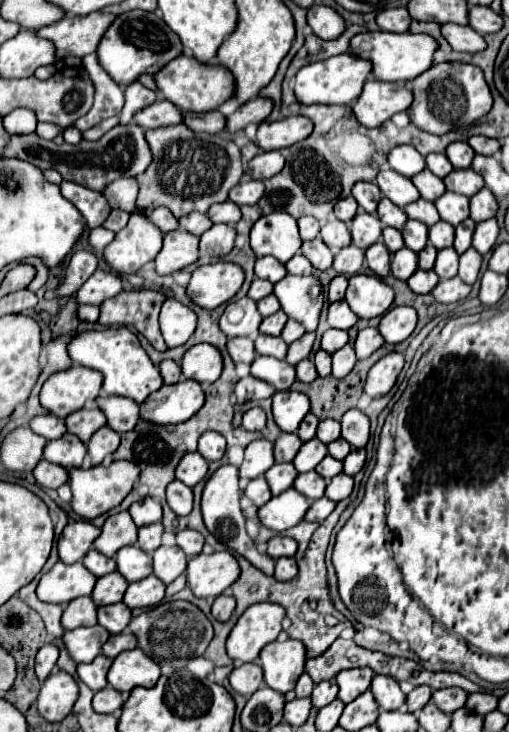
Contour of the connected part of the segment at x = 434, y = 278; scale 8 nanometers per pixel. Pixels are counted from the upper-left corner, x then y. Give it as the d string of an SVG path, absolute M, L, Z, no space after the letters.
M417 270L409 280L409 288L415 292L415 294L429 294L439 282L439 276L433 272L433 270Z

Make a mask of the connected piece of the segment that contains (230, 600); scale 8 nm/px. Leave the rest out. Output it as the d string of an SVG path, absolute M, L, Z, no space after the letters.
M227 594L217 596L215 602L213 602L213 606L211 606L211 614L219 622L227 622L231 618L233 610L235 610L235 598L227 596Z

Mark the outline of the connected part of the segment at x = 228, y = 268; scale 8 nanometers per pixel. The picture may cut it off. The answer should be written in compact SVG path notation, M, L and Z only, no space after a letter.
M217 262L209 266L199 266L187 286L189 298L207 310L213 310L229 302L241 288L245 272L239 264Z

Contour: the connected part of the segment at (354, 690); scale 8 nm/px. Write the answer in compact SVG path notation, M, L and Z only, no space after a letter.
M353 668L353 670L343 670L335 680L339 684L339 700L345 704L353 702L359 694L363 694L373 680L375 672L371 668Z

